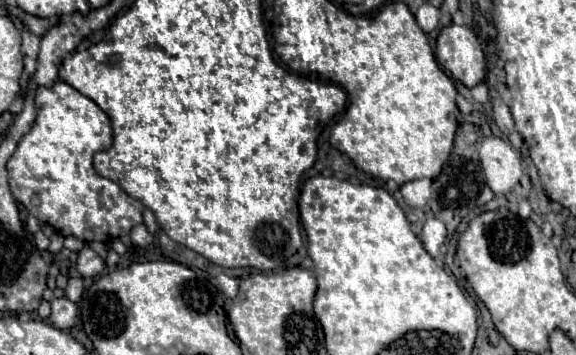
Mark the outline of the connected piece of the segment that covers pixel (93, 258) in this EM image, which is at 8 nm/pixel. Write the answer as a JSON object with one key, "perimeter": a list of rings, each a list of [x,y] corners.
{"perimeter":[[[84,245],[78,253],[78,263],[76,269],[82,273],[82,277],[96,277],[104,269],[104,261],[96,251],[92,251],[88,245]]]}

